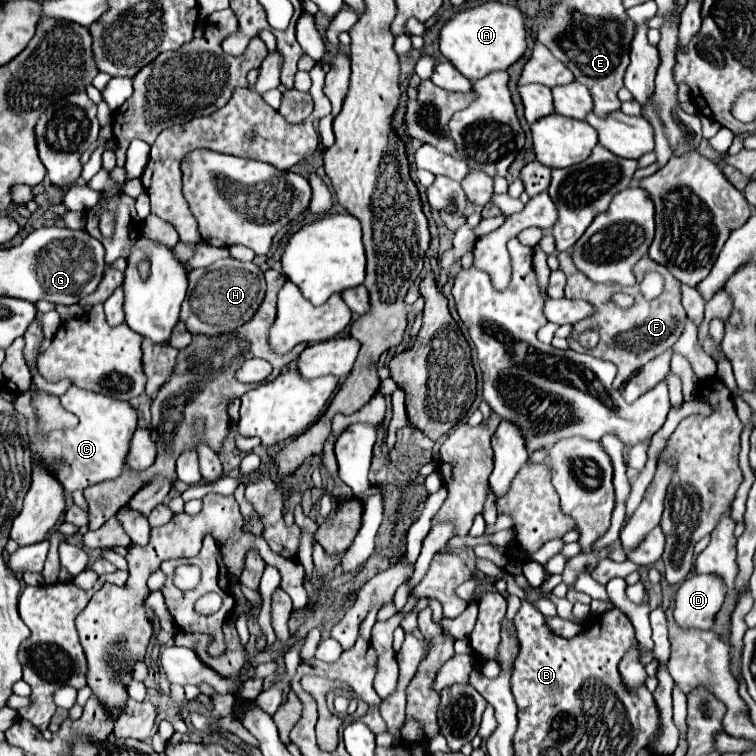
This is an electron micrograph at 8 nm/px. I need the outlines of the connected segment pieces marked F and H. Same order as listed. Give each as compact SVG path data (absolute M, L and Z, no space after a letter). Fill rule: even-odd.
M558 253L558 261L560 261L560 269L566 273L568 277L568 285L566 285L566 297L568 299L584 299L592 305L598 307L598 311L576 323L574 325L574 335L568 339L570 341L570 347L574 351L584 351L592 357L598 357L602 361L610 361L618 367L618 373L616 373L616 379L614 379L614 389L620 389L642 365L646 365L648 361L652 361L654 357L658 357L660 353L664 353L668 347L672 347L676 343L676 339L680 337L682 329L684 329L684 319L686 319L686 311L680 303L682 299L682 293L680 293L680 281L672 277L672 273L668 273L668 269L664 269L664 265L652 261L650 257L642 257L634 269L636 273L636 279L642 279L642 275L650 269L658 271L664 275L666 279L666 289L664 293L654 299L654 301L644 301L638 291L632 291L632 287L622 287L622 285L612 285L612 283L592 283L588 281L588 277L584 277L584 273L580 273L572 261L572 257L568 253ZM616 293L630 293L634 295L634 305L628 307L628 309L622 309L622 307L616 307L614 301L612 301L612 295ZM586 329L598 329L598 335L600 335L600 341L594 349L586 349L578 343L578 335Z
M232 257L220 259L206 269L188 271L188 281L190 285L182 303L180 319L190 333L220 335L244 325L252 319L266 293L264 273L254 263L242 263Z

